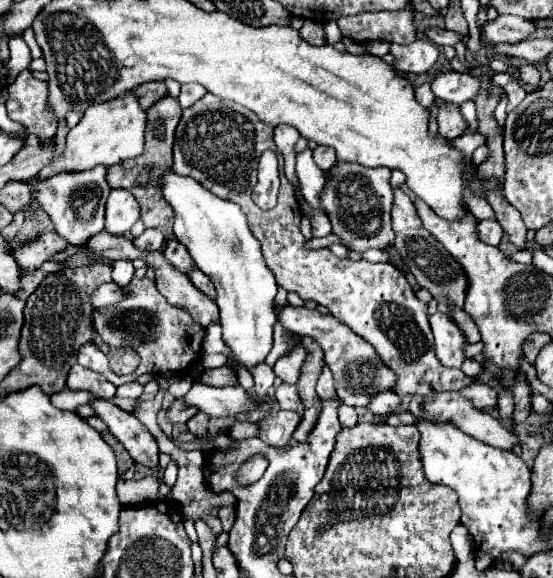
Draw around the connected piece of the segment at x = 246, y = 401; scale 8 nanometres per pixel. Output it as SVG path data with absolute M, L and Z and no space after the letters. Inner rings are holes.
M193 383L193 387L187 391L187 395L181 397L181 401L187 407L195 407L209 417L239 415L253 409L253 399L241 385L219 389L203 383Z

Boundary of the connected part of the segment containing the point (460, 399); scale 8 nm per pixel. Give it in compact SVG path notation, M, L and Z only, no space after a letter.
M441 391L441 393L435 395L433 401L415 401L415 399L411 399L409 411L411 411L415 417L449 419L449 421L457 423L457 427L461 427L461 431L465 431L467 435L471 435L471 437L475 437L475 439L481 439L481 441L485 441L485 443L489 443L489 445L493 445L493 447L513 449L513 447L519 443L519 439L517 439L511 431L507 431L493 415L477 409L477 407L471 403L471 399L463 397L463 395L457 393L457 391Z

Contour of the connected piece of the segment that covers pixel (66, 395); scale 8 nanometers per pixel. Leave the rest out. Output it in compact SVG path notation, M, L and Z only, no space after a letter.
M65 387L65 389L59 391L57 395L51 395L51 403L53 403L55 407L59 407L59 409L75 411L79 405L89 403L91 397L95 397L95 395L91 395L91 393L87 393L87 391L71 391L71 389Z

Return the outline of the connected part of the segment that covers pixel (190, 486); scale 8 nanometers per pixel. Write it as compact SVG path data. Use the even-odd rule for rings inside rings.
M165 441L163 449L171 455L171 459L179 467L179 479L171 491L173 503L177 503L177 509L181 515L191 517L193 521L199 517L205 517L205 511L219 505L235 505L233 495L217 495L203 487L203 467L205 457L201 451L181 451L173 441Z

